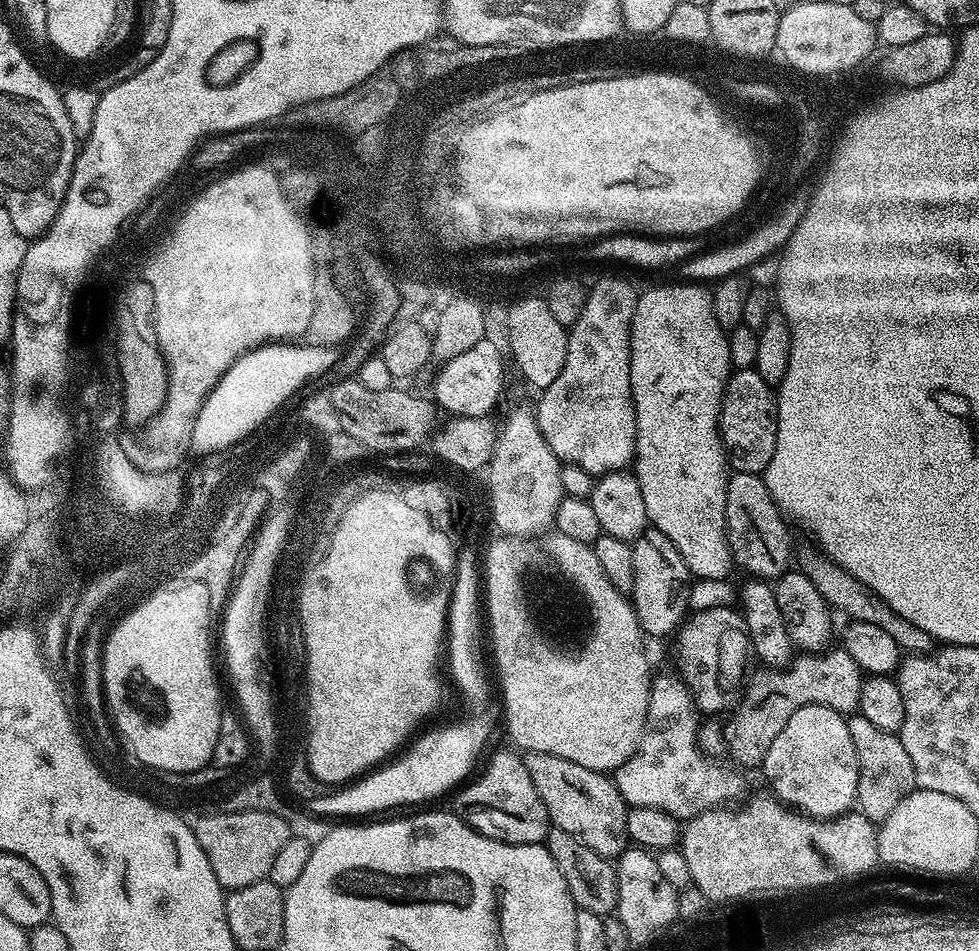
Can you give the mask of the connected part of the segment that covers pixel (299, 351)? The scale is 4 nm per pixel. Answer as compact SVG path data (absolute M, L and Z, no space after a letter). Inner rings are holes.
M276 342L258 346L254 351L240 356L240 364L226 376L216 394L206 404L194 432L194 444L198 450L212 450L226 446L228 442L242 436L252 428L254 422L260 422L268 410L272 410L278 400L288 392L297 395L294 386L298 386L311 373L324 368L335 368L340 352L337 348L299 346L291 343Z

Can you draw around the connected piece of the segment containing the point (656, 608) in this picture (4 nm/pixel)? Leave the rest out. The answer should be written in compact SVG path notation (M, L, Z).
M647 527L637 540L631 541L634 554L634 586L630 593L632 609L640 623L645 637L668 636L679 629L689 615L688 599L694 583L694 577L688 571L682 554L657 528Z

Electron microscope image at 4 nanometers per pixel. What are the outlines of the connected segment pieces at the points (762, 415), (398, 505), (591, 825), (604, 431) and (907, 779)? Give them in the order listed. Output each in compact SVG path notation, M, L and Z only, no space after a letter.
M755 368L736 370L728 377L728 385L724 387L724 397L720 403L720 441L724 443L724 455L728 457L728 466L732 472L762 474L770 466L770 458L774 458L774 446L778 446L778 406L776 405L776 392L773 385L762 382L762 378L757 374Z
M364 496L364 500L359 500L356 508L351 508L348 516L344 516L344 524L340 524L340 532L336 532L336 544L332 544L332 556L328 556L328 560L324 560L324 564L308 576L308 584L304 584L304 611L300 613L308 674L312 679L307 721L308 764L317 779L327 785L340 786L355 781L369 770L383 765L392 756L391 752L439 706L444 696L444 688L440 685L440 662L442 666L442 645L446 640L448 605L451 602L457 553L457 550L449 550L448 544L444 544L441 532L432 532L432 528L428 528L428 524L424 524L424 520L408 508L408 504L396 500L396 496Z
M541 751L524 752L522 759L534 782L534 790L538 790L546 806L551 827L574 834L578 842L603 856L615 858L623 854L630 844L626 830L629 805L624 803L611 775L586 770L586 766L578 766L578 762Z
M600 280L593 288L587 289L588 297L582 306L582 314L578 314L578 322L574 322L568 328L568 349L566 350L566 362L562 366L562 374L550 382L548 388L543 389L538 407L538 419L544 429L544 440L554 450L554 454L565 465L576 464L583 472L589 472L594 477L602 477L610 472L619 472L627 469L633 463L636 455L636 411L632 405L632 387L630 386L630 326L634 318L634 306L636 305L637 289L632 289L624 280Z
M852 714L847 717L850 738L854 741L854 750L858 754L858 790L855 807L870 823L877 826L892 813L894 806L902 802L910 793L917 791L914 778L914 762L906 754L899 735L895 732L878 730L866 717Z

